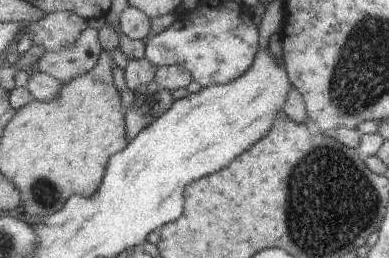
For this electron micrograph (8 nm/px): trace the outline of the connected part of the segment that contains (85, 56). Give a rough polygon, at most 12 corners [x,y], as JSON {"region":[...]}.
{"region":[[87,28],[72,48],[44,52],[35,69],[66,83],[92,71],[102,53]]}

